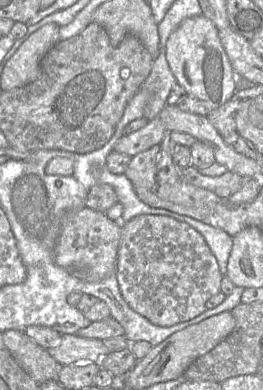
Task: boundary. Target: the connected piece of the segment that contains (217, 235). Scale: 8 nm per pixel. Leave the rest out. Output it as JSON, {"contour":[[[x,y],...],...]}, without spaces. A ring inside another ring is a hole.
{"contour":[[[178,213],[176,219],[187,223],[204,237],[217,259],[221,274],[227,276],[229,256],[233,247],[233,237],[222,229],[215,228],[190,216]]]}

